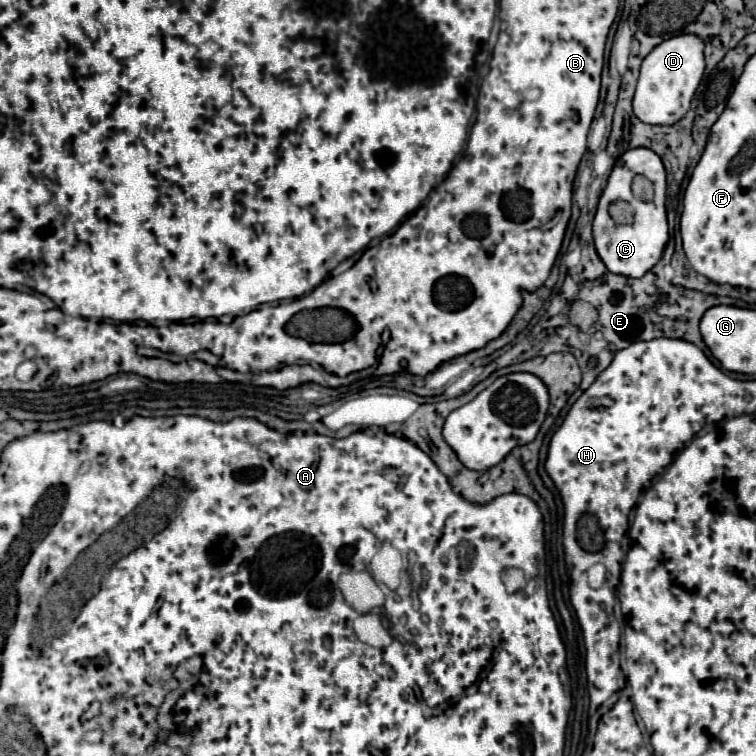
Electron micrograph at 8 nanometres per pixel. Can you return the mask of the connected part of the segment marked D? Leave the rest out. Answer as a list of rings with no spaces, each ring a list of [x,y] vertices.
[[[679,34],[663,40],[647,58],[643,58],[637,90],[633,96],[633,112],[645,124],[677,124],[689,110],[695,90],[705,72],[703,40],[695,34]]]

